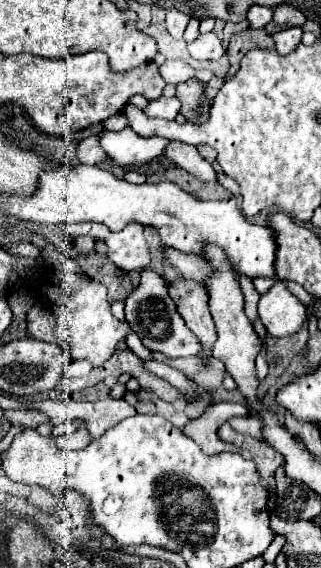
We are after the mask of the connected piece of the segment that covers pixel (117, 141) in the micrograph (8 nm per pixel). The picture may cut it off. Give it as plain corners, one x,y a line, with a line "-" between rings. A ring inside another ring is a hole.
124,128
120,132
102,130
98,134
98,142
108,156
108,162
122,170
140,168
144,164
160,160
166,152
166,146
170,144
168,138
156,134
140,136
132,128

